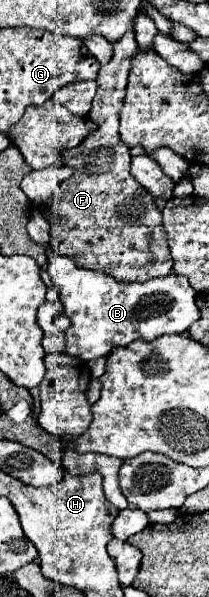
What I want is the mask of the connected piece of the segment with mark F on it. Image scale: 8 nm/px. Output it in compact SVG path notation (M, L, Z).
M133 31L121 39L121 43L113 45L113 57L107 65L99 69L97 75L97 95L93 99L93 107L87 115L87 121L95 125L95 131L89 131L89 135L73 149L63 153L63 165L73 169L73 175L61 183L57 189L57 195L49 199L49 203L41 205L41 215L49 221L51 225L51 245L55 251L65 253L73 257L73 261L85 269L95 269L101 273L107 273L115 277L117 281L133 283L133 281L149 281L155 277L163 277L171 273L173 261L169 255L167 247L167 235L163 229L161 221L161 211L155 205L153 195L149 195L129 173L131 165L131 155L129 147L121 141L119 137L119 115L125 99L125 87L127 87L127 77L131 71L131 59L133 53L137 53L137 41Z

